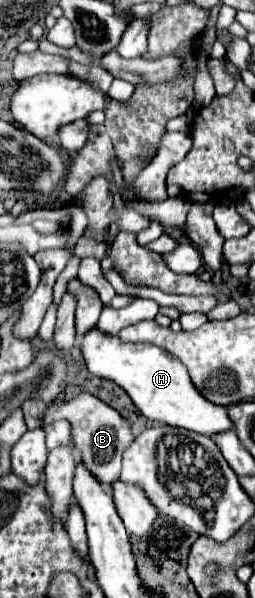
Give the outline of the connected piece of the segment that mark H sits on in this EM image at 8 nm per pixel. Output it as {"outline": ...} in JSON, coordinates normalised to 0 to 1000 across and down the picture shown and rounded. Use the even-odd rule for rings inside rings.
{"outline":[[[365,547],[341,554],[341,560],[318,564],[310,584],[349,624],[467,644],[576,701],[796,727],[906,717],[890,684],[835,677],[796,661],[780,661],[741,634],[725,610],[631,580],[584,574],[482,574],[467,560],[420,560],[388,547]]]}

